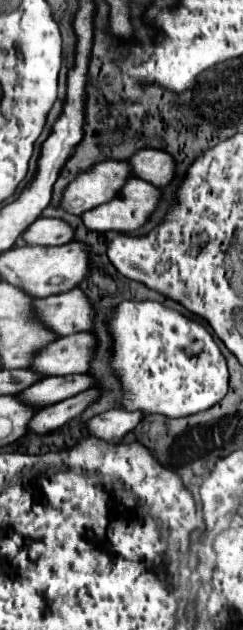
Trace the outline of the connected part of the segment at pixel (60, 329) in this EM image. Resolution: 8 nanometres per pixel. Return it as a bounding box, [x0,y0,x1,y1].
[35,288,93,336]

